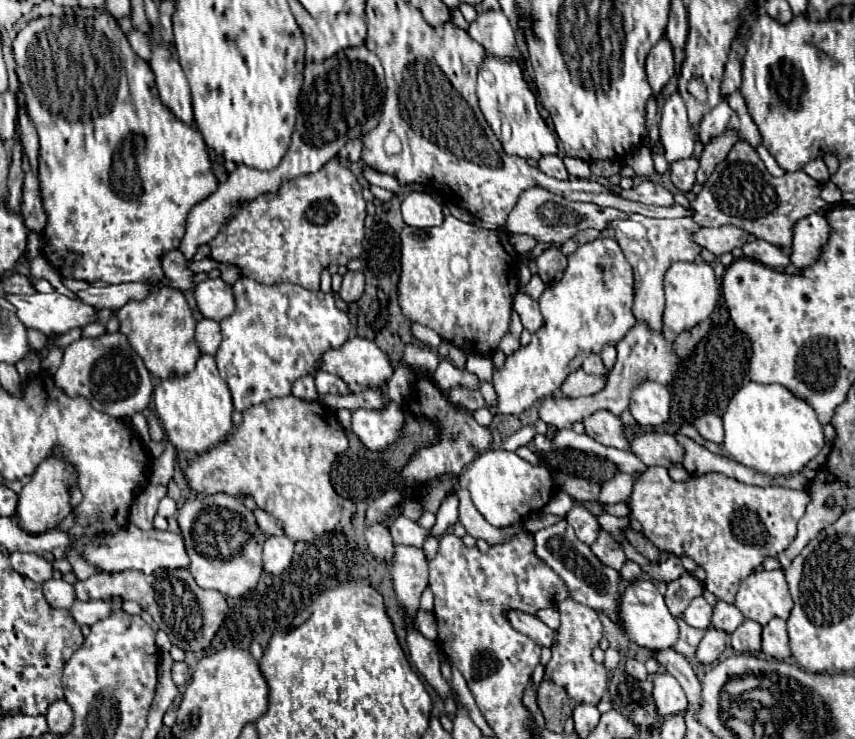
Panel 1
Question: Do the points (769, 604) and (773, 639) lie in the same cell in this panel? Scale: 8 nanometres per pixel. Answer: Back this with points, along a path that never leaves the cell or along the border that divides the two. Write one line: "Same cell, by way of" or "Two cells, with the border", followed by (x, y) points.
Two cells, with the border (762, 626), (765, 626), (773, 617), (780, 617), (781, 619), (786, 620)

